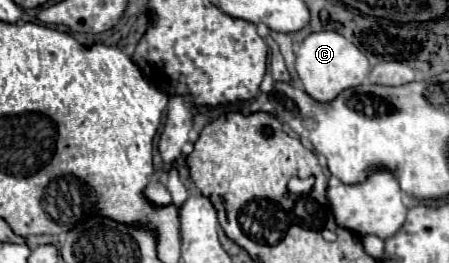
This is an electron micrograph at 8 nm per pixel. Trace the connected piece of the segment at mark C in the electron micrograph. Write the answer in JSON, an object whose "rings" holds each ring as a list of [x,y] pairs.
{"rings":[[[321,31],[321,33],[311,33],[303,39],[303,43],[297,51],[295,69],[299,73],[305,93],[309,93],[319,103],[329,103],[341,91],[363,85],[365,79],[369,77],[371,65],[369,65],[367,57],[353,43],[349,43],[343,35],[339,35],[335,31]]]}

